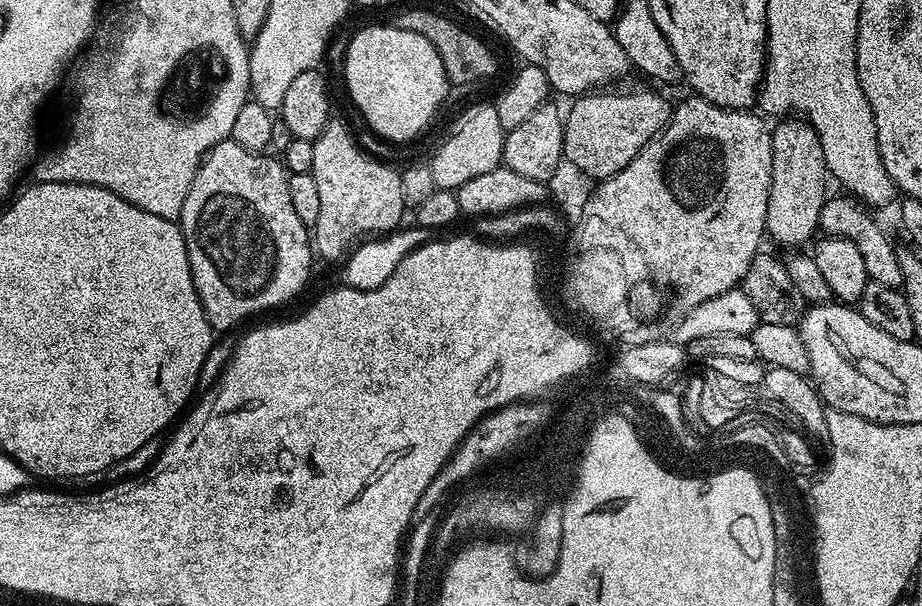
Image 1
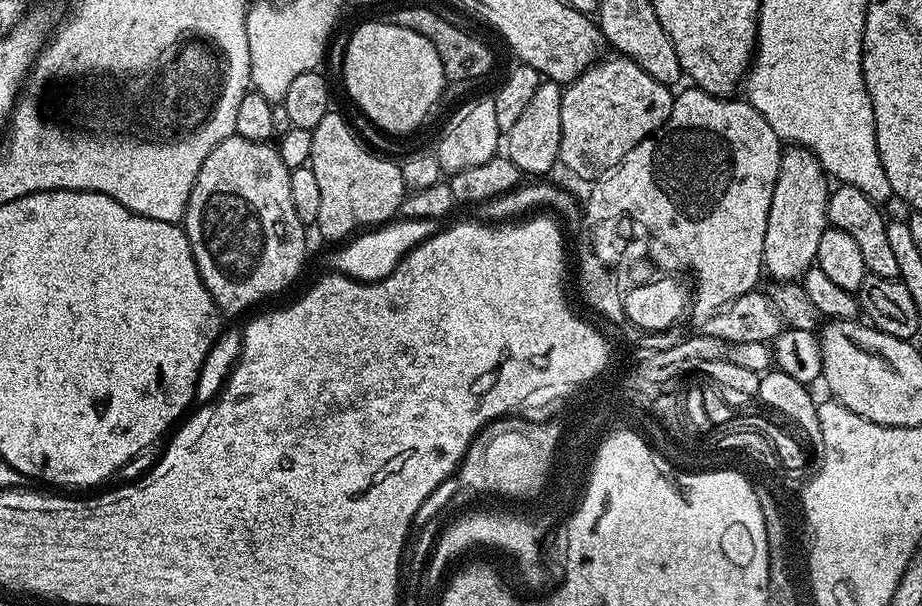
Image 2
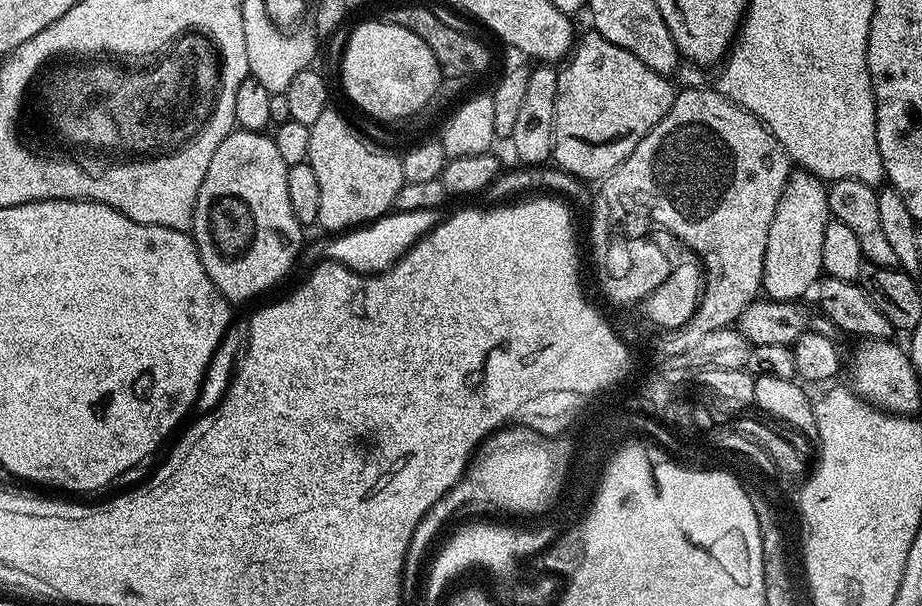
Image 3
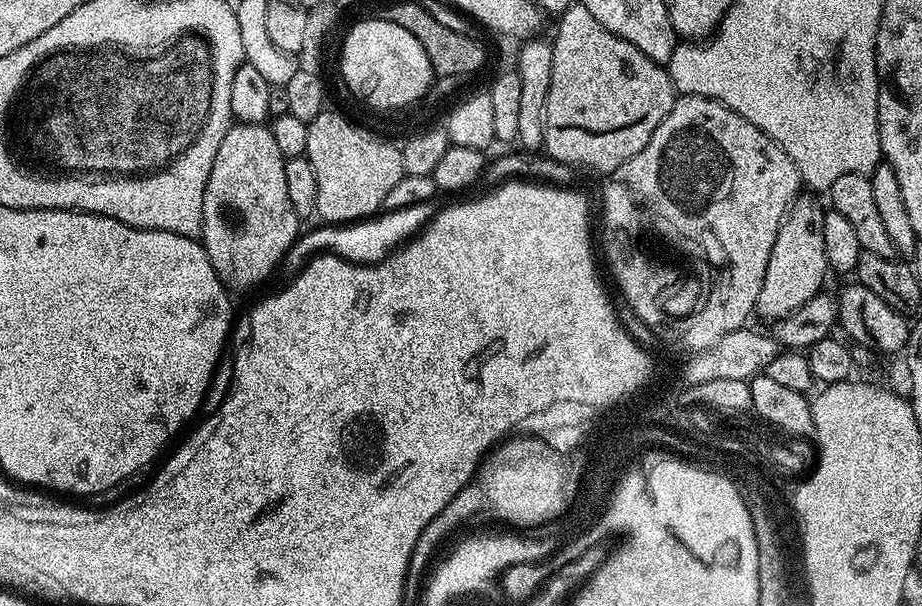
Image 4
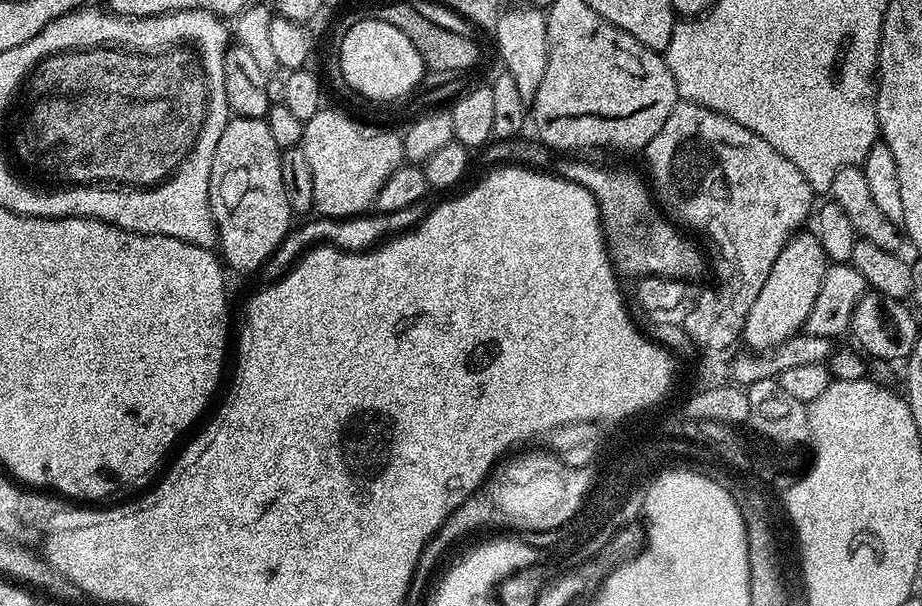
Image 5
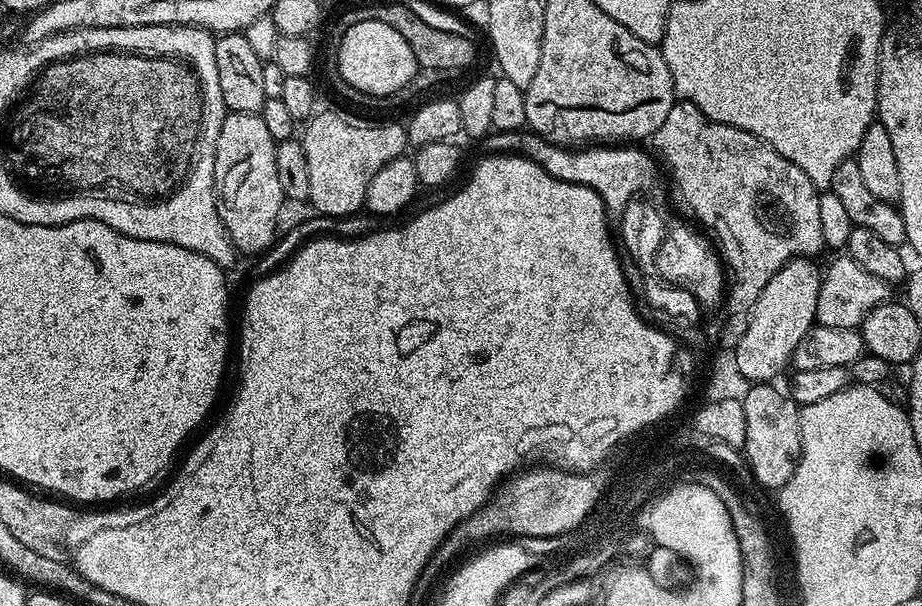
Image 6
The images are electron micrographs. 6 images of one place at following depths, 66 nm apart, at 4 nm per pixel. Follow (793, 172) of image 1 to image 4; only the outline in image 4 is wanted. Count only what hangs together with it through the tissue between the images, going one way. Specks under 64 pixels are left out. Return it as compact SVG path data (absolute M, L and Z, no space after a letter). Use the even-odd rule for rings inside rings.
M801 194L792 203L784 215L782 226L778 230L778 238L774 238L774 250L770 250L770 262L766 266L766 278L762 282L762 290L758 294L755 315L764 320L775 322L798 310L810 298L825 287L824 275L830 269L826 262L826 242L822 242L822 222L825 209L820 208L812 194Z

